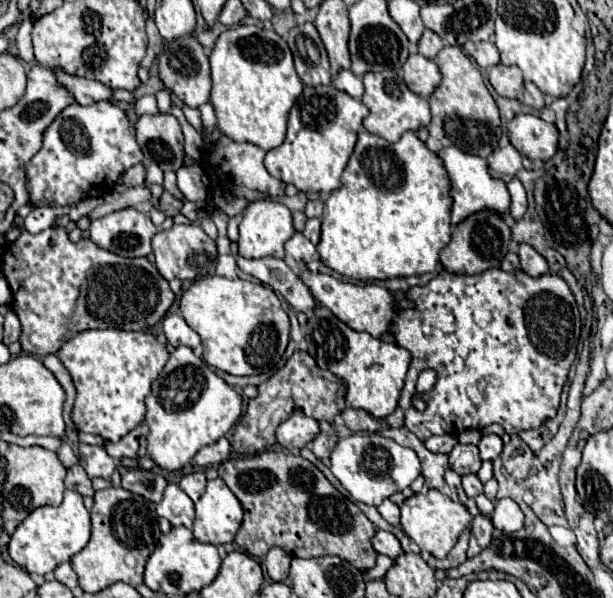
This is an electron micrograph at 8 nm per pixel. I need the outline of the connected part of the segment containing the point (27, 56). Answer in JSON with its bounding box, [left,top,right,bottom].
[16,17,34,63]

